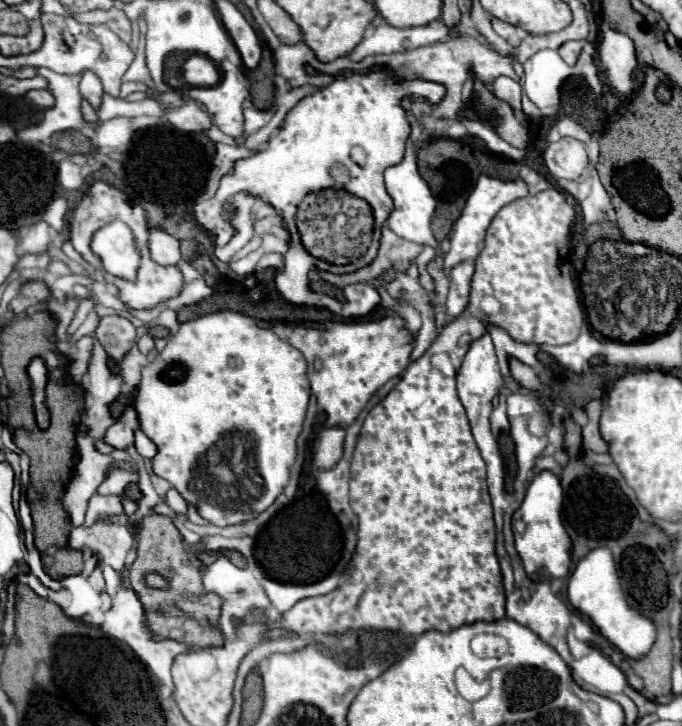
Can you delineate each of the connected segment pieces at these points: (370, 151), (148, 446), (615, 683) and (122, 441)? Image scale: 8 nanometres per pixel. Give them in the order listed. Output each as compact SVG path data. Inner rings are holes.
M347 72L345 78L333 80L333 84L327 88L303 98L293 110L287 112L285 124L269 138L265 150L255 152L245 160L237 160L231 174L221 178L217 200L229 200L233 194L247 192L281 212L283 226L289 232L289 250L283 256L283 266L289 268L281 268L275 274L275 286L287 302L329 308L335 314L343 314L343 304L339 300L327 294L311 292L305 280L305 268L293 268L291 264L291 260L297 256L305 258L305 252L297 252L297 228L293 224L293 212L297 210L301 196L307 192L321 188L345 188L371 204L375 214L375 230L385 226L393 210L393 200L385 190L383 172L403 160L405 140L411 132L407 112L401 108L403 96L405 84L389 84L389 76L385 76L385 72L371 72L369 76Z
M141 430L135 432L135 448L137 448L137 452L139 452L143 458L153 458L153 452L157 452L157 450L153 448L153 442L151 442Z
M593 650L591 654L587 654L579 660L573 660L569 664L569 668L585 684L589 684L601 692L615 694L615 692L623 692L623 688L627 688L625 674L599 650Z
M127 408L123 412L123 416L111 426L105 430L103 434L103 442L107 442L111 448L115 450L125 450L133 444L133 432L139 428L139 422L137 422L137 412L133 408Z

